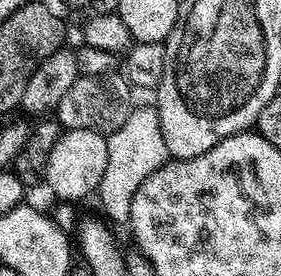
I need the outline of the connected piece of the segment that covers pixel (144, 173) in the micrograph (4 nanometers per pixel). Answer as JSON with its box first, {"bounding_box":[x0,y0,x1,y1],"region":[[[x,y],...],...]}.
{"bounding_box":[98,106,169,225],"region":[[[152,106],[133,107],[128,113],[126,122],[122,122],[122,126],[108,136],[106,174],[102,174],[102,182],[98,189],[100,204],[109,217],[104,216],[112,224],[114,222],[127,225],[131,221],[130,208],[134,202],[134,196],[138,194],[138,188],[142,186],[142,182],[146,182],[146,178],[150,178],[150,174],[154,174],[154,170],[168,163],[169,159],[159,111]]]}

